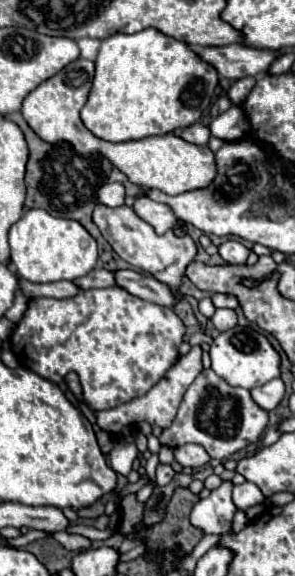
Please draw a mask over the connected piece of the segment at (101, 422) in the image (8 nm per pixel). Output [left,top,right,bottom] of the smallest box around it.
[94,346,202,436]

